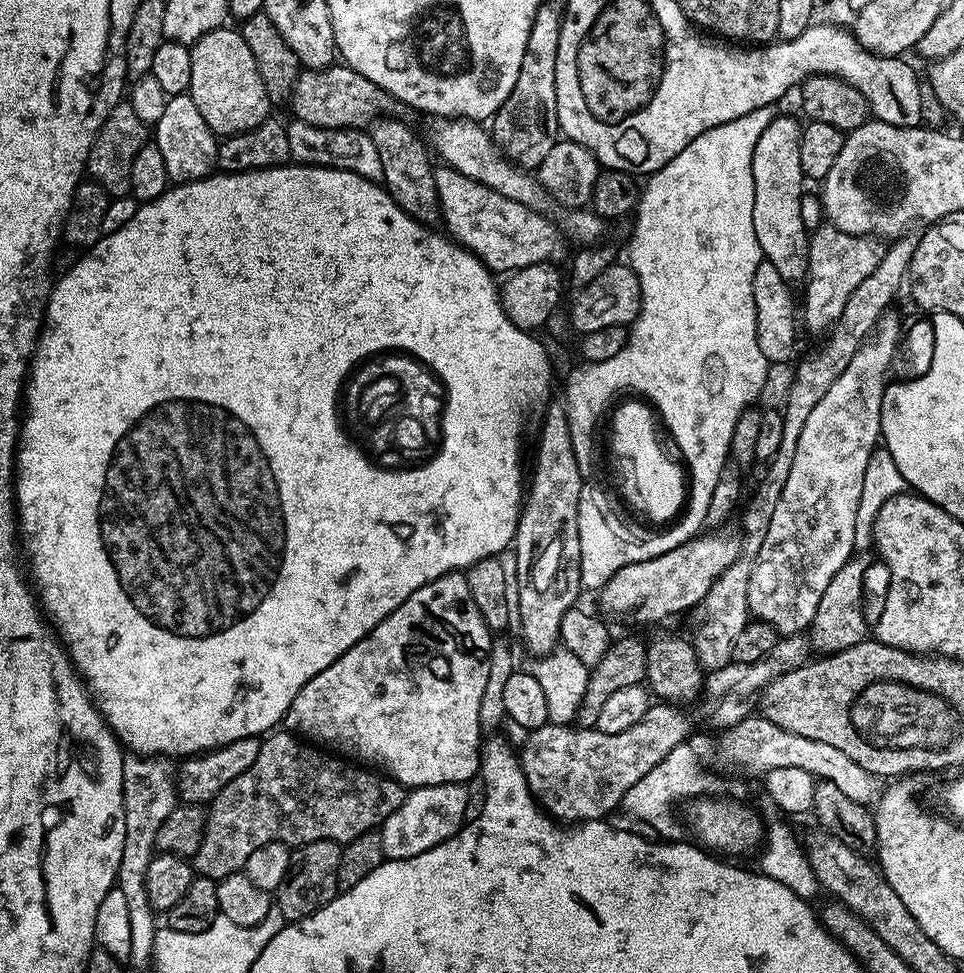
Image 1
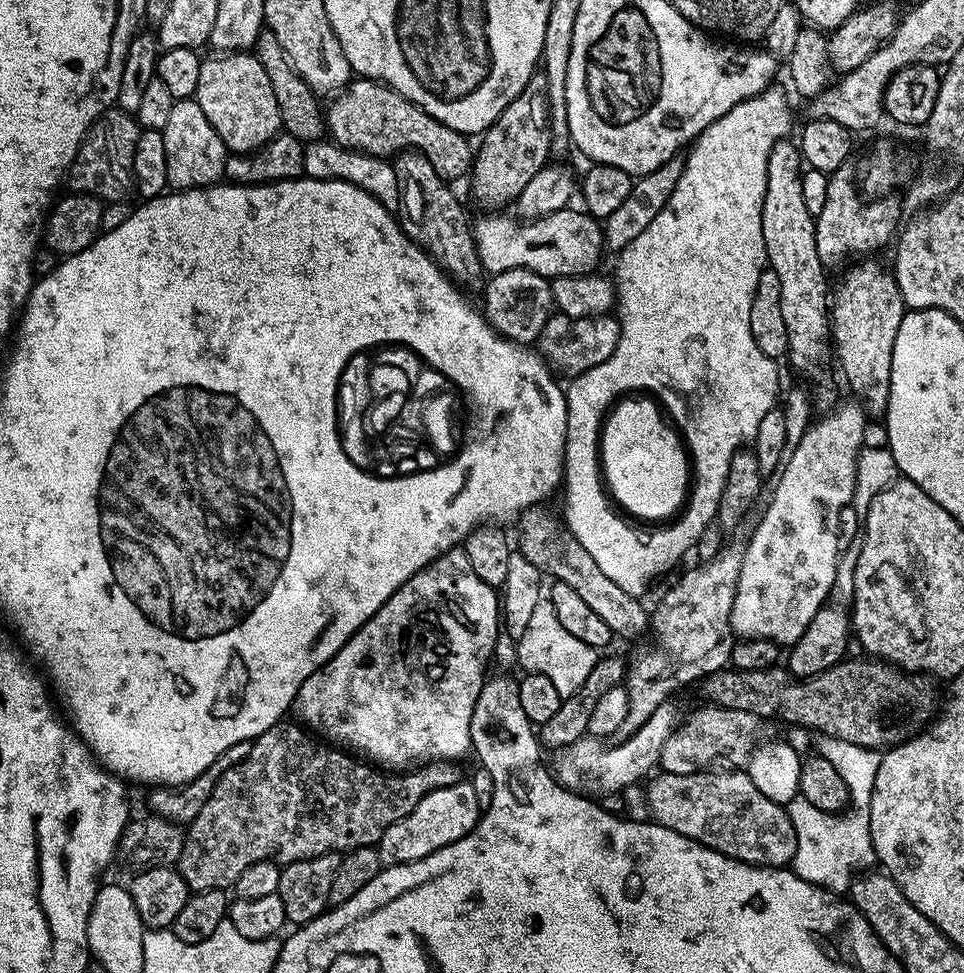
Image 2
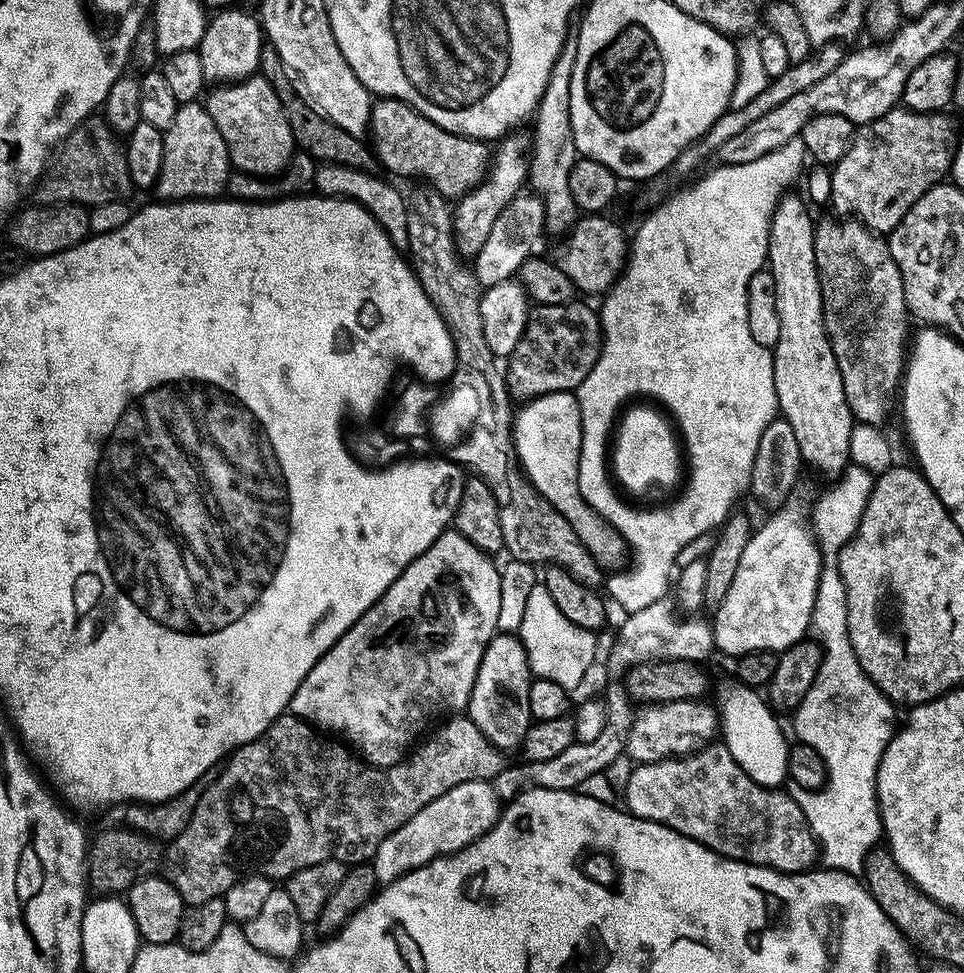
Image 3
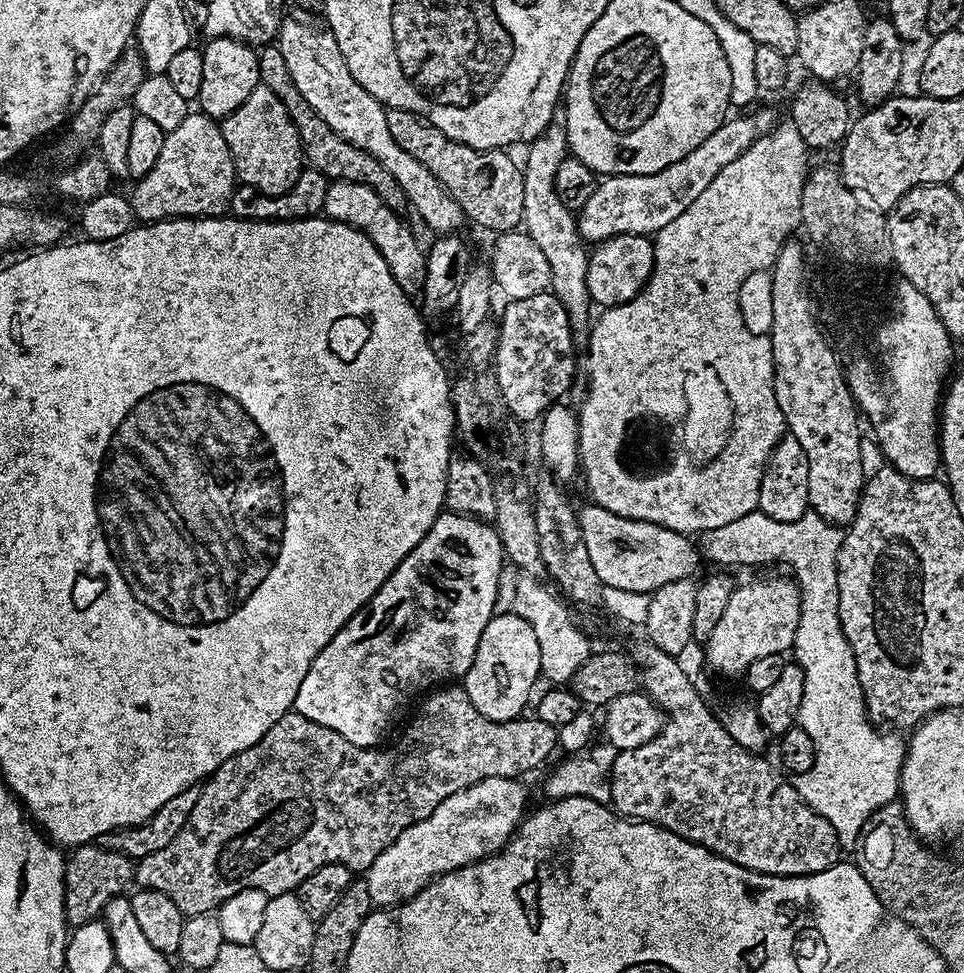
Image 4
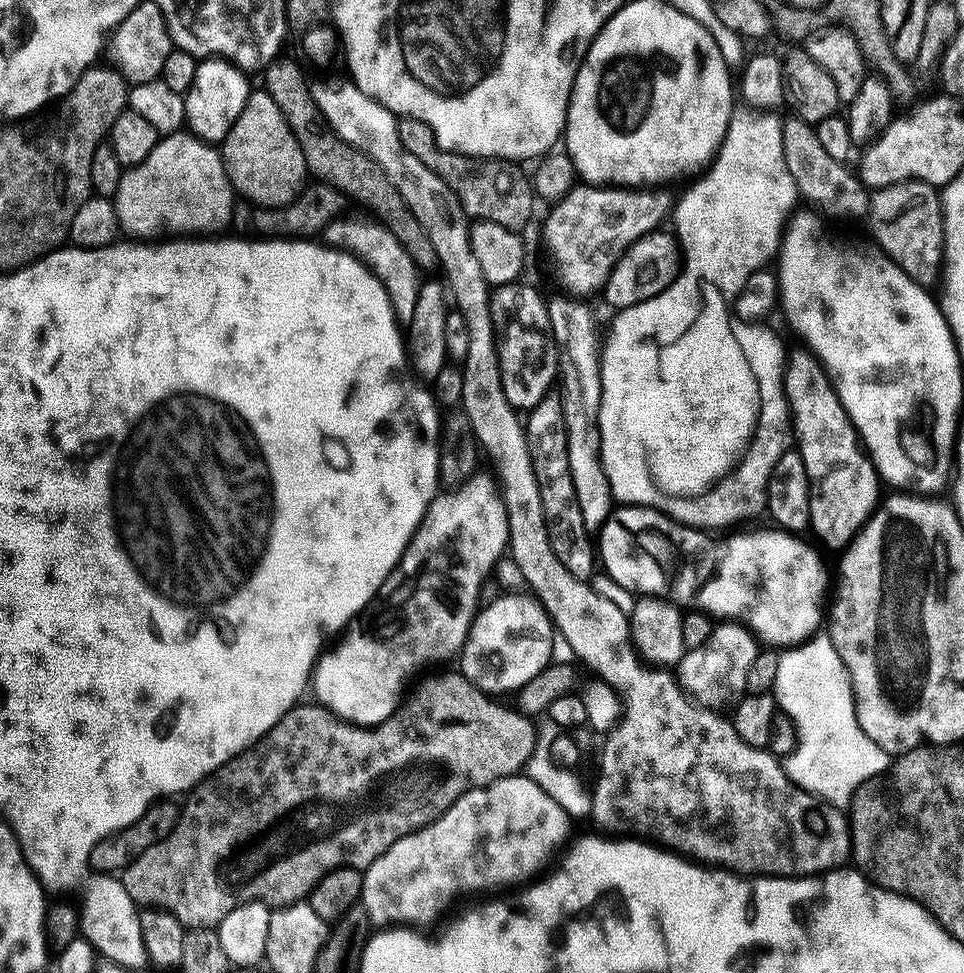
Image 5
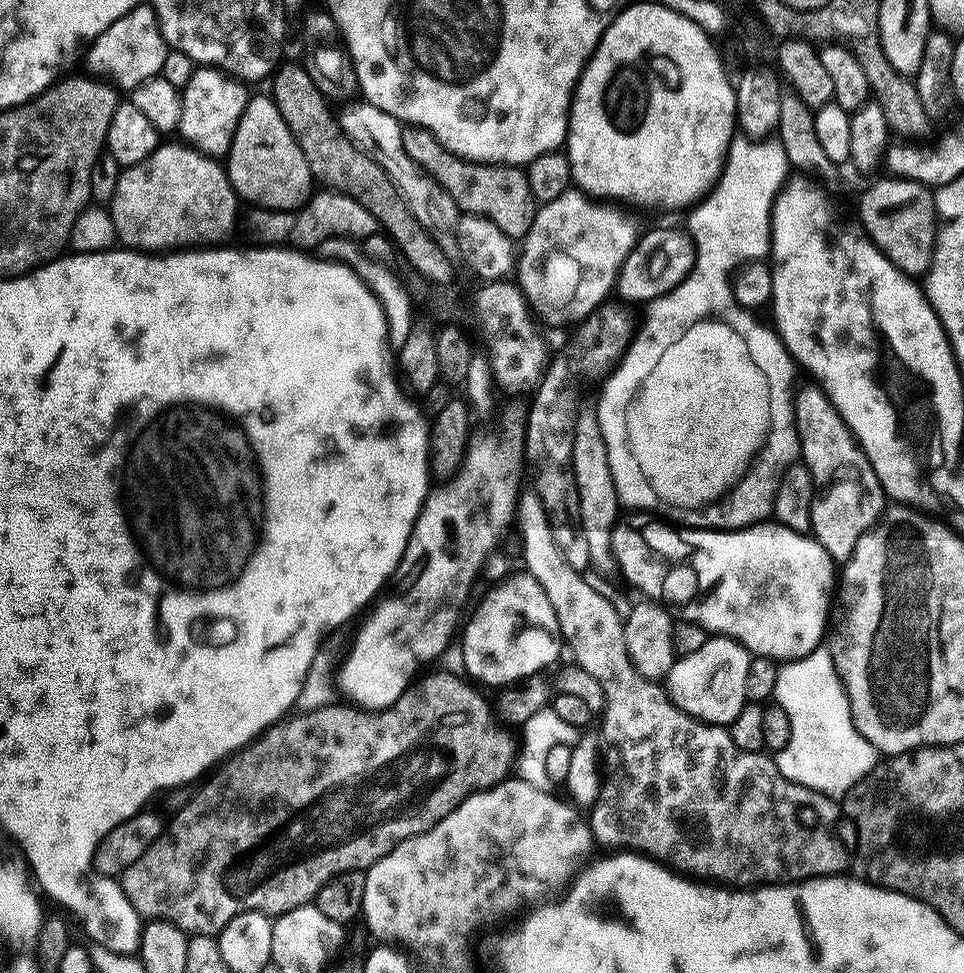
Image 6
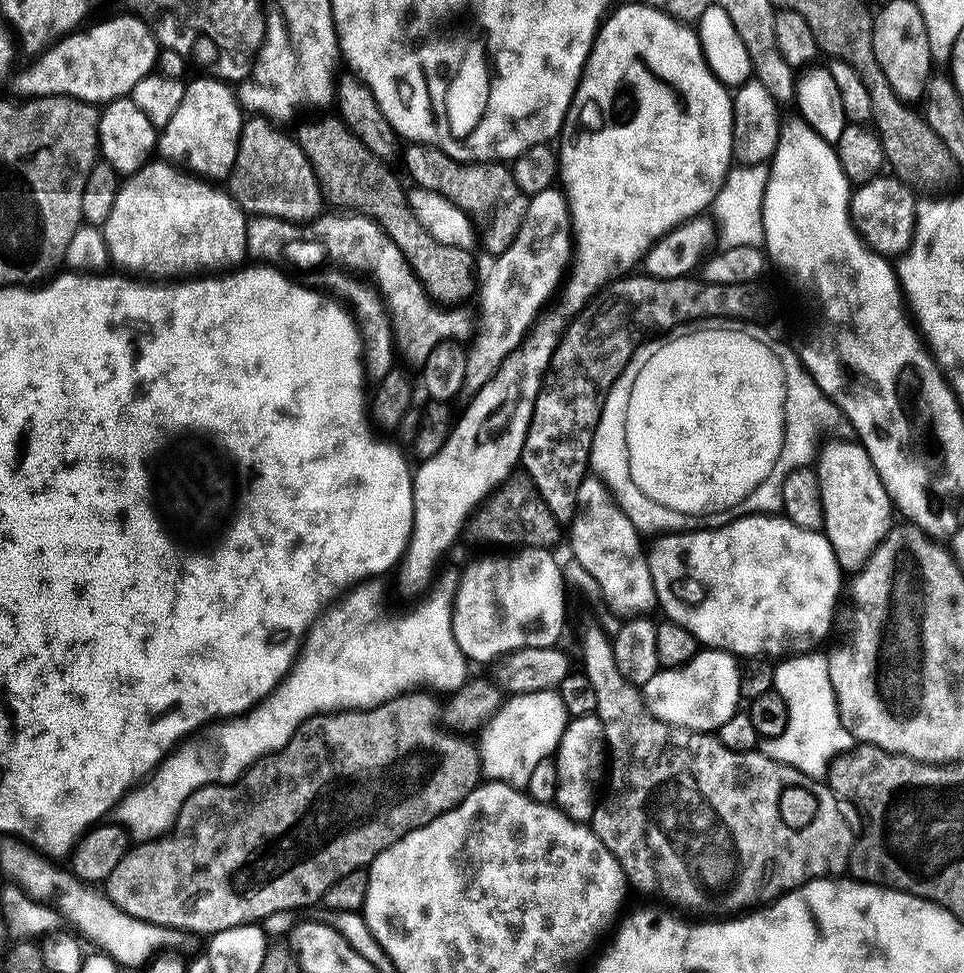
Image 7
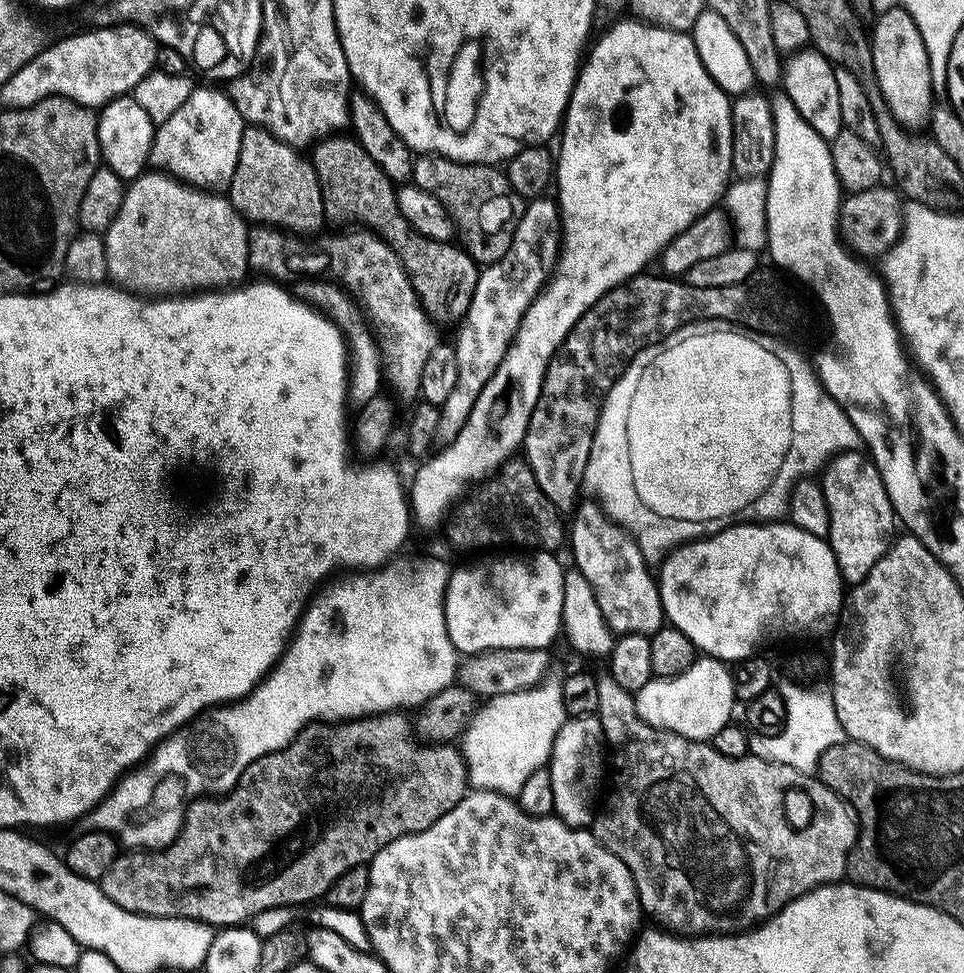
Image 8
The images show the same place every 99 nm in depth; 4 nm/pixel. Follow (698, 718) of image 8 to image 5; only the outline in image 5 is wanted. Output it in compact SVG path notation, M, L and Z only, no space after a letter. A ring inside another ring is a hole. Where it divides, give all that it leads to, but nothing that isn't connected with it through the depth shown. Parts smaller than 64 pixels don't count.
M740 622L717 623L701 648L685 651L678 665L678 679L697 704L713 710L723 709L723 704L731 705L745 695L746 670L750 670L757 651L758 640L750 627Z

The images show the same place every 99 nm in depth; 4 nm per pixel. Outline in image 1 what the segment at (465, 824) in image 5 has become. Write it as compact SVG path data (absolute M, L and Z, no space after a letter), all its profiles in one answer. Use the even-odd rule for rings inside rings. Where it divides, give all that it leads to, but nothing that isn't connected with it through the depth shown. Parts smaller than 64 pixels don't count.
M439 784L425 788L413 788L405 795L402 806L390 814L378 831L382 838L382 850L390 860L414 858L456 835L464 827L467 812L467 787L464 784Z

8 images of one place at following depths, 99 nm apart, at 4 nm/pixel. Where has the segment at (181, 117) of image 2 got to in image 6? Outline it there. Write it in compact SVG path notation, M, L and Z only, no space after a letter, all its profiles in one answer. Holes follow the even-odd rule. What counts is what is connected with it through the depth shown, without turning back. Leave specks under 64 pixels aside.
M161 143L142 162L127 165L121 171L110 211L116 227L116 239L125 249L164 254L189 246L216 246L227 241L224 239L231 234L232 227L238 224L238 197L228 180L225 165L191 146L180 144Z

